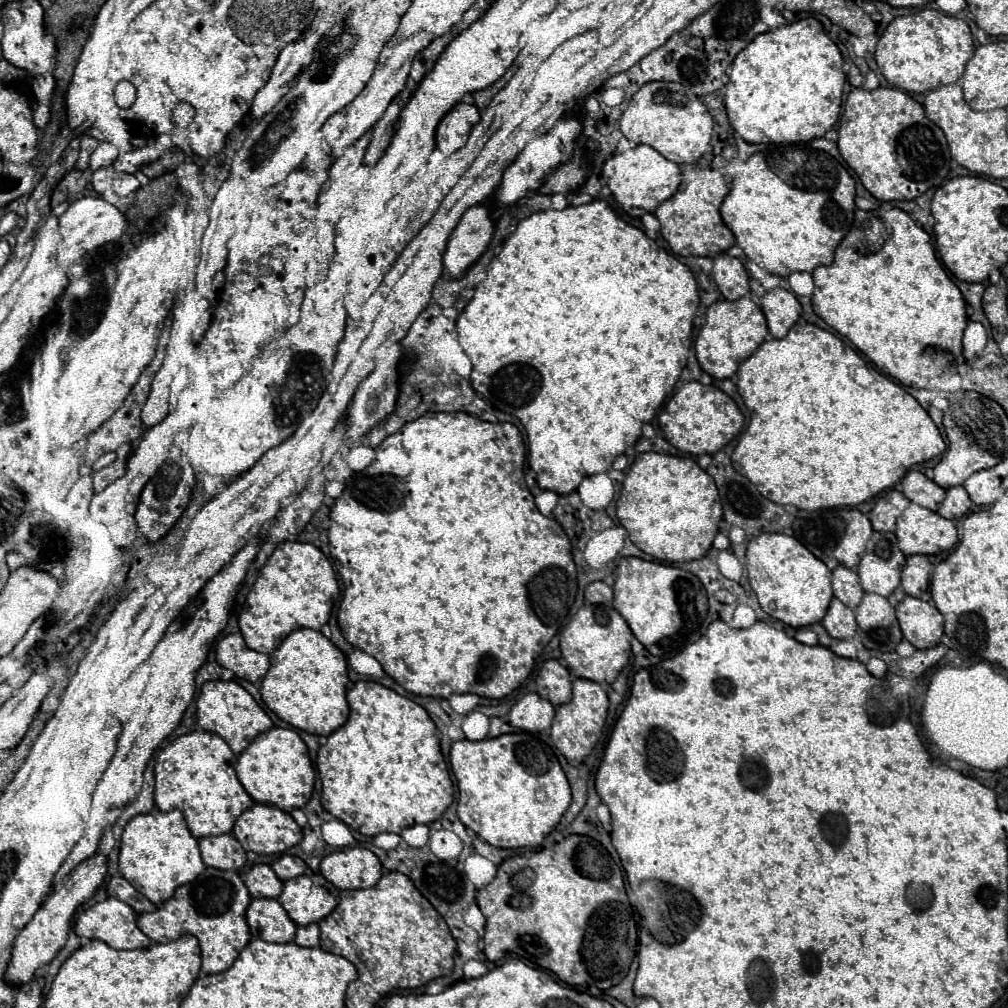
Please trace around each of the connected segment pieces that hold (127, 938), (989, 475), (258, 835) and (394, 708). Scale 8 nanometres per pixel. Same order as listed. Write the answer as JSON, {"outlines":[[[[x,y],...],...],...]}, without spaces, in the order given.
{"outlines":[[[[107,897],[95,907],[79,913],[75,935],[99,939],[113,949],[141,949],[151,943],[137,929],[133,909],[115,897]]],[[[979,471],[973,473],[965,483],[963,483],[965,491],[969,493],[971,501],[975,505],[991,505],[997,501],[999,497],[999,489],[1001,489],[1001,479],[991,471]]],[[[253,803],[233,825],[231,835],[245,851],[273,855],[301,841],[301,829],[287,811],[271,805]]],[[[369,680],[355,682],[345,699],[349,705],[347,721],[328,735],[327,745],[321,746],[315,757],[323,809],[369,837],[381,831],[401,833],[409,825],[431,823],[441,817],[453,802],[454,785],[429,713],[407,697]]]]}

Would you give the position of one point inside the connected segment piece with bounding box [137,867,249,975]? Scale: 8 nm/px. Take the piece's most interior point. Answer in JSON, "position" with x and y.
{"position":[212,908]}

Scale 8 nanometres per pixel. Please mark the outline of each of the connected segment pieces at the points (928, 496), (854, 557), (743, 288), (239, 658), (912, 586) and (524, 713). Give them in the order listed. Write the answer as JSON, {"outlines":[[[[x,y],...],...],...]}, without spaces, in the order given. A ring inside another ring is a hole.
{"outlines":[[[[909,471],[905,479],[901,481],[901,493],[915,505],[921,505],[925,509],[937,511],[937,507],[943,503],[945,489],[929,481],[923,473],[919,471]]],[[[833,507],[819,511],[795,511],[791,531],[795,539],[799,539],[817,559],[821,559],[833,571],[839,565],[853,569],[861,561],[865,541],[869,539],[873,529],[865,513],[847,507]],[[831,559],[835,559],[837,563],[831,563]]],[[[721,253],[714,259],[713,281],[721,295],[729,301],[737,301],[750,292],[749,275],[738,258]]],[[[225,635],[219,639],[215,659],[239,679],[257,683],[269,669],[269,657],[245,647],[241,635]]],[[[911,555],[907,557],[907,563],[903,567],[903,577],[901,585],[907,595],[927,599],[929,597],[929,573],[931,573],[931,563],[927,561],[925,555]]],[[[537,693],[521,697],[509,711],[511,726],[529,733],[549,729],[551,721],[553,721],[553,705],[547,699],[539,697]]]]}

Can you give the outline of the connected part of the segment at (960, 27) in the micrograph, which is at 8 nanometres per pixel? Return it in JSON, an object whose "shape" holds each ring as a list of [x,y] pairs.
{"shape":[[[925,9],[913,15],[895,17],[881,33],[875,47],[879,73],[895,87],[907,93],[925,93],[945,83],[957,83],[973,53],[967,23],[951,15]]]}

